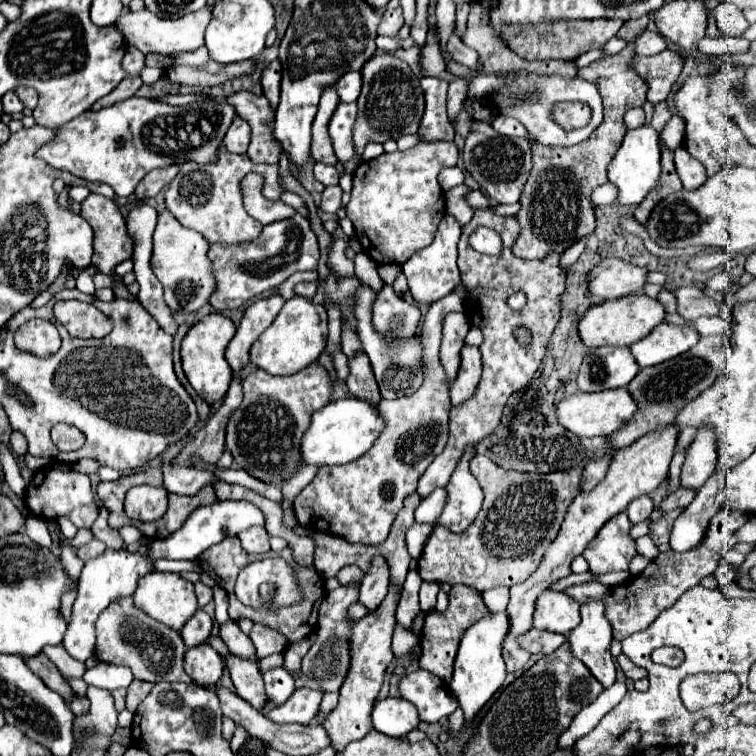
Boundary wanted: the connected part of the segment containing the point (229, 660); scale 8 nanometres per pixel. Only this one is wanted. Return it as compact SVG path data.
M231 651L223 659L231 673L231 681L237 689L237 695L249 701L255 709L261 709L261 701L265 701L265 685L257 663L243 659Z

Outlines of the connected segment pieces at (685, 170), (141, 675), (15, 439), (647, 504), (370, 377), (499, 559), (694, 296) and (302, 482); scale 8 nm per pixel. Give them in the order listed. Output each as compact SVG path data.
M683 147L675 149L675 169L683 183L683 189L687 189L687 191L701 187L707 179L703 165L699 161L695 161L693 157L689 157L689 153L685 153Z
M123 597L119 601L113 601L105 611L101 611L95 623L95 637L97 637L95 641L97 661L127 665L133 671L135 679L151 683L159 681L193 683L185 675L183 659L179 657L179 643L183 643L181 633L151 619L145 611L135 607L133 597Z
M13 431L11 433L11 451L17 455L20 468L25 466L24 456L27 453L27 441L25 441L25 437L21 437L21 433L17 433L17 431Z
M645 495L645 497L639 497L637 501L631 501L629 503L627 515L629 515L629 519L633 523L639 523L639 521L647 519L651 515L651 511L653 511L653 501L651 501L649 495Z
M359 351L353 359L349 359L349 377L347 377L347 387L355 397L379 403L381 395L379 395L379 387L369 363L369 357Z
M475 455L469 461L469 469L485 493L479 515L461 535L435 529L423 549L417 571L423 581L463 583L479 591L523 583L541 563L547 545L557 537L565 511L579 493L581 469L549 475L519 473L499 467L485 455Z
M691 285L691 287L679 287L675 291L677 297L677 311L681 317L685 317L689 323L693 323L701 315L717 315L719 307L717 301L709 295L705 295L703 289Z
M315 465L303 466L289 481L282 485L284 497L282 507L285 509L285 523L287 523L291 529L293 529L293 525L297 523L294 510L292 509L295 497L313 480L318 469L319 467Z

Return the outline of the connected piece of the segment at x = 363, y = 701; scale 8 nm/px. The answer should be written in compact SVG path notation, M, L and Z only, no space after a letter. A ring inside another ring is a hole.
M391 583L383 603L371 615L363 617L361 621L355 621L353 625L353 663L350 663L347 679L339 691L339 705L323 721L323 727L335 751L343 751L351 741L363 739L369 733L369 729L373 729L371 705L383 685L383 673L387 665L393 661L391 637L395 629L395 611L399 597L401 597L401 589Z

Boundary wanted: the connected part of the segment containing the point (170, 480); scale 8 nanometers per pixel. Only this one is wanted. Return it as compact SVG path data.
M175 457L165 459L161 463L161 471L163 471L163 487L169 493L177 493L177 495L193 495L197 493L197 489L201 489L201 485L205 485L205 481L209 483L217 481L213 479L211 473L177 465Z

